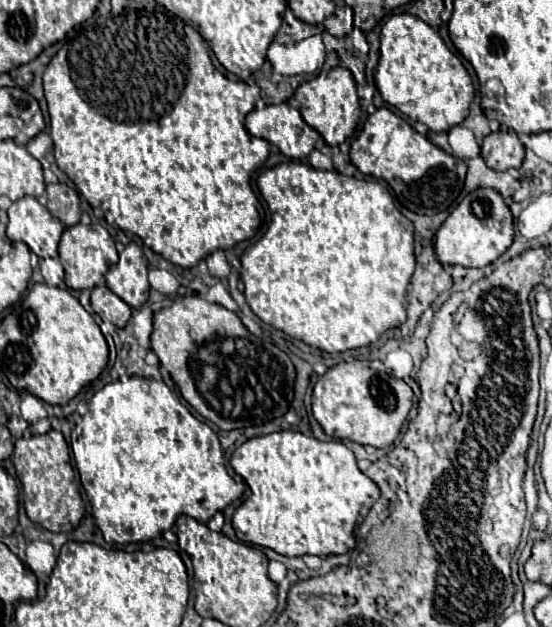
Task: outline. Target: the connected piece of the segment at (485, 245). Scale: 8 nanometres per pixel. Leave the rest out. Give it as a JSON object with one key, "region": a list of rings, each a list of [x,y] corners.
{"region":[[[476,189],[453,208],[434,235],[434,251],[442,265],[462,265],[480,269],[498,259],[512,243],[512,213],[494,189]]]}

